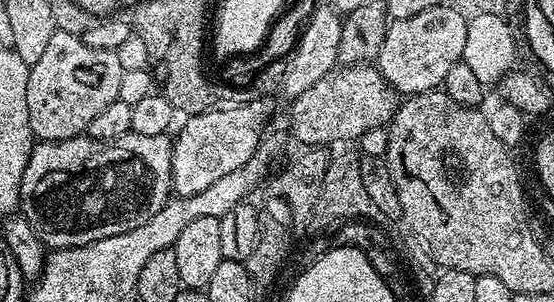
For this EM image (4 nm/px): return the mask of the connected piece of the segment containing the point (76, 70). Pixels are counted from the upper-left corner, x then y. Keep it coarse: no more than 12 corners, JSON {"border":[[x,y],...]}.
{"border":[[57,31],[27,70],[32,138],[84,136],[119,100],[115,50]]}

